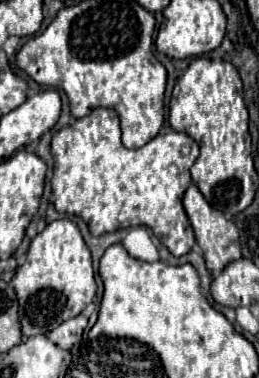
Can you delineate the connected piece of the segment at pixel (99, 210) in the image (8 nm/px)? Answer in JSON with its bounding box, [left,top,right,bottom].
[52,109,198,257]

